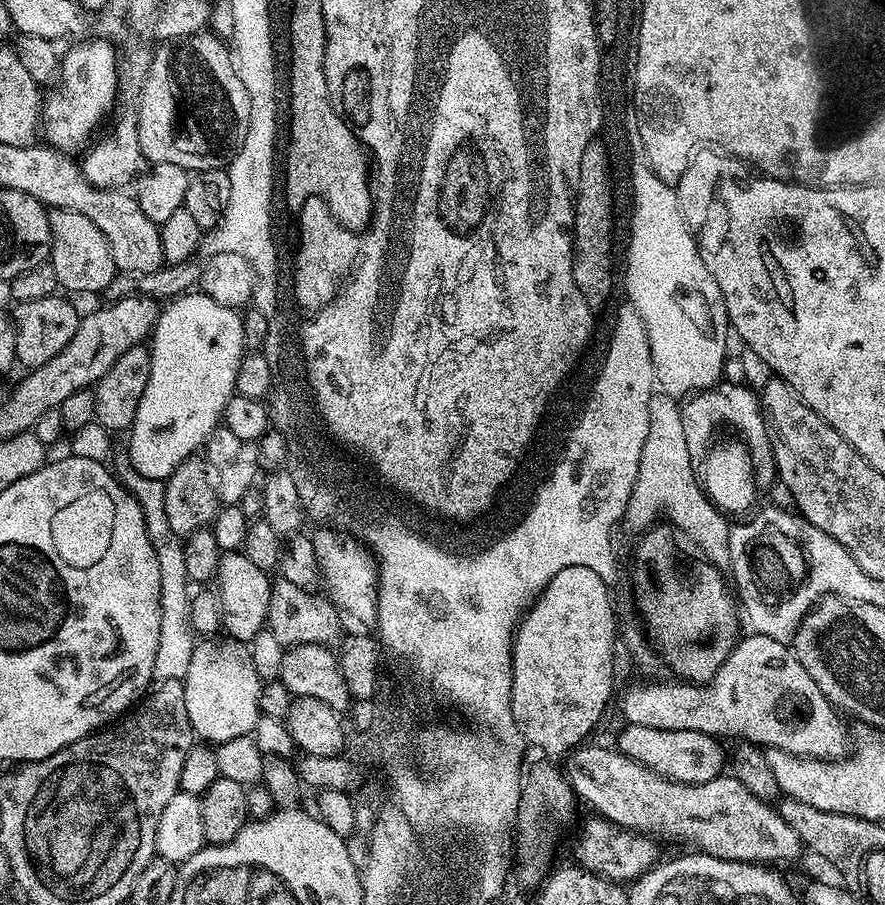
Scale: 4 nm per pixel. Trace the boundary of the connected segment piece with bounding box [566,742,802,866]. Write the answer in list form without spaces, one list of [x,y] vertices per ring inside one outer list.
[[[585,743],[583,746],[574,747],[566,756],[566,775],[569,784],[572,787],[581,805],[589,804],[591,811],[595,815],[604,817],[605,820],[612,824],[618,825],[620,828],[627,828],[629,832],[642,832],[653,838],[659,838],[661,841],[673,840],[676,844],[693,844],[691,847],[695,851],[702,852],[706,856],[714,858],[722,858],[723,860],[740,860],[744,864],[763,864],[765,866],[775,865],[775,860],[796,860],[802,853],[802,845],[798,834],[794,830],[794,826],[790,826],[790,822],[786,822],[786,818],[780,816],[779,811],[769,801],[760,800],[754,794],[750,794],[750,790],[746,790],[746,786],[742,786],[742,782],[738,782],[736,777],[731,774],[721,774],[710,782],[702,782],[701,784],[683,784],[677,780],[667,780],[662,774],[658,774],[654,770],[650,770],[646,766],[642,766],[638,762],[631,760],[629,756],[624,756],[615,747],[603,748],[600,744]]]

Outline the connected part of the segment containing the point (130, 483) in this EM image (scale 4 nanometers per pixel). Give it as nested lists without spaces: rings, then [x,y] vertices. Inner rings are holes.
[[[126,454],[115,457],[114,474],[125,489],[138,501],[146,522],[146,532],[150,537],[150,544],[154,547],[155,557],[158,558],[159,590],[160,590],[160,620],[159,646],[155,655],[155,670],[153,675],[160,680],[181,680],[184,678],[193,650],[189,622],[189,606],[191,604],[190,581],[186,574],[186,558],[183,539],[179,533],[170,529],[165,510],[164,481],[145,478],[134,470]]]

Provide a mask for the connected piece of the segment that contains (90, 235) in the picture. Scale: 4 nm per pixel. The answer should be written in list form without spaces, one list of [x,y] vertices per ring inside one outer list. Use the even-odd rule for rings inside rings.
[[[53,208],[49,211],[48,221],[52,239],[50,263],[54,266],[57,285],[65,293],[111,289],[113,280],[117,279],[118,269],[114,254],[110,254],[110,242],[106,242],[106,234],[102,234],[102,230],[98,230],[98,226],[94,226],[86,214],[74,214],[74,210]]]

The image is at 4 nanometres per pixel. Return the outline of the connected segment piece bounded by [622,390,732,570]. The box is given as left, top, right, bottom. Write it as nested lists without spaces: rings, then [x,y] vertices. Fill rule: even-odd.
[[[657,391],[650,408],[650,420],[646,446],[642,446],[642,462],[638,462],[638,478],[624,511],[623,527],[633,528],[636,534],[640,534],[661,519],[660,512],[668,512],[667,519],[672,527],[685,537],[688,535],[712,565],[721,570],[731,569],[730,520],[709,500],[698,479],[697,469],[696,472],[692,469],[694,453],[686,446],[677,397]]]

